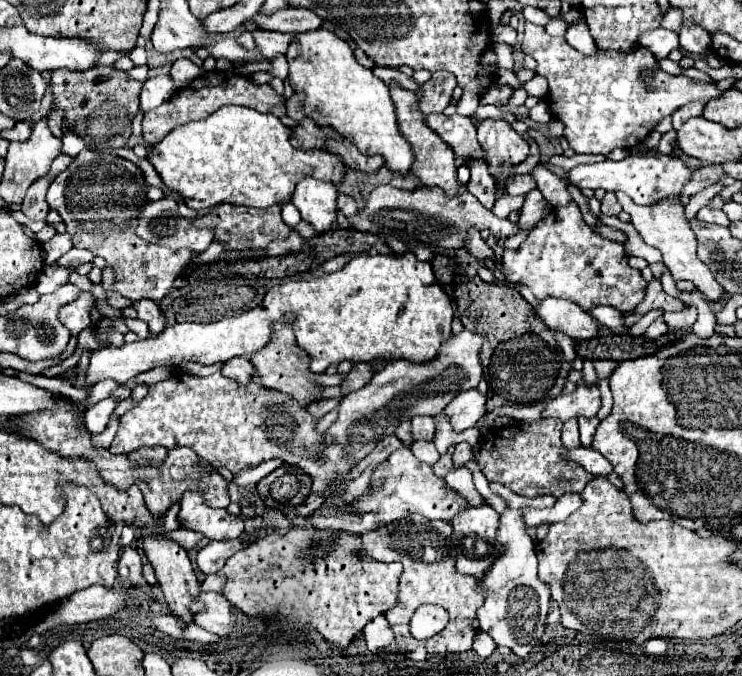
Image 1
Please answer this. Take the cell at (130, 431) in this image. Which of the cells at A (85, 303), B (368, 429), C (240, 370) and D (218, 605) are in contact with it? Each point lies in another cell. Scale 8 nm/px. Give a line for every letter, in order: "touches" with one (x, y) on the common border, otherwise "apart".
A: apart
B: touches (342, 445)
C: touches (235, 379)
D: apart

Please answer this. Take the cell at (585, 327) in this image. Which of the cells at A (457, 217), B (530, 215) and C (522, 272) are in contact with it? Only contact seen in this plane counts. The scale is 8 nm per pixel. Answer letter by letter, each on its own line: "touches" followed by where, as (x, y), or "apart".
A: apart
B: apart
C: touches (563, 298)

